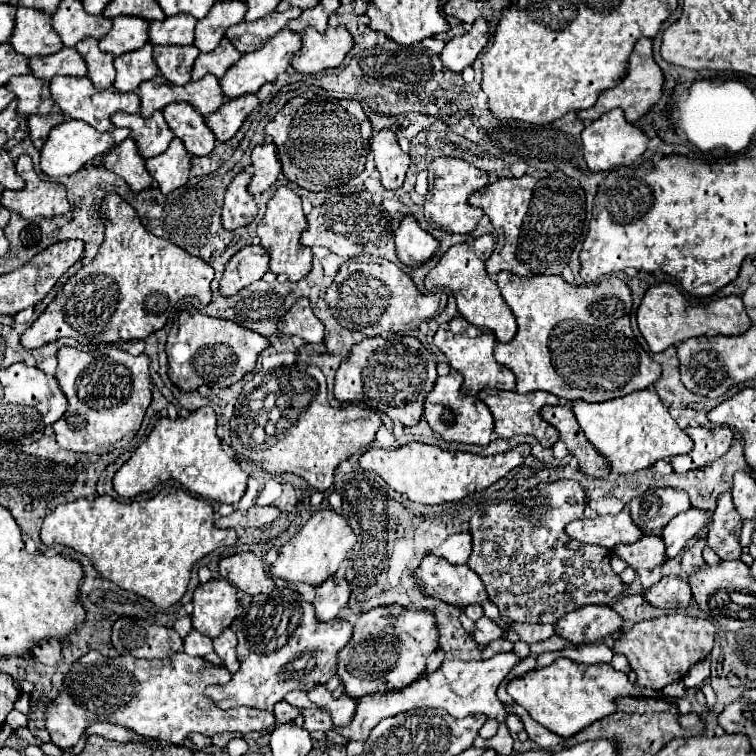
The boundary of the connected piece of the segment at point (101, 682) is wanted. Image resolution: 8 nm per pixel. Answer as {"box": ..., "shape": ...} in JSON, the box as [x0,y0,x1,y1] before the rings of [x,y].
{"box":[45,651,275,749],"shape":[[[89,651],[73,663],[67,677],[63,679],[63,691],[59,691],[59,695],[45,707],[45,727],[51,733],[51,741],[61,749],[75,747],[81,733],[91,723],[97,723],[97,721],[117,723],[137,735],[151,737],[161,743],[173,743],[173,745],[179,745],[181,741],[185,741],[187,733],[191,733],[191,731],[211,737],[211,735],[223,733],[223,731],[251,733],[251,731],[263,731],[263,729],[271,727],[275,723],[275,717],[269,711],[246,706],[223,711],[215,705],[213,699],[205,697],[205,687],[227,683],[231,677],[232,674],[227,673],[223,667],[213,665],[213,663],[205,661],[203,657],[189,657],[187,653],[175,653],[167,659],[149,661],[149,659],[135,659],[135,657],[127,657],[127,655],[111,659],[111,657],[103,657],[99,651]]]}

